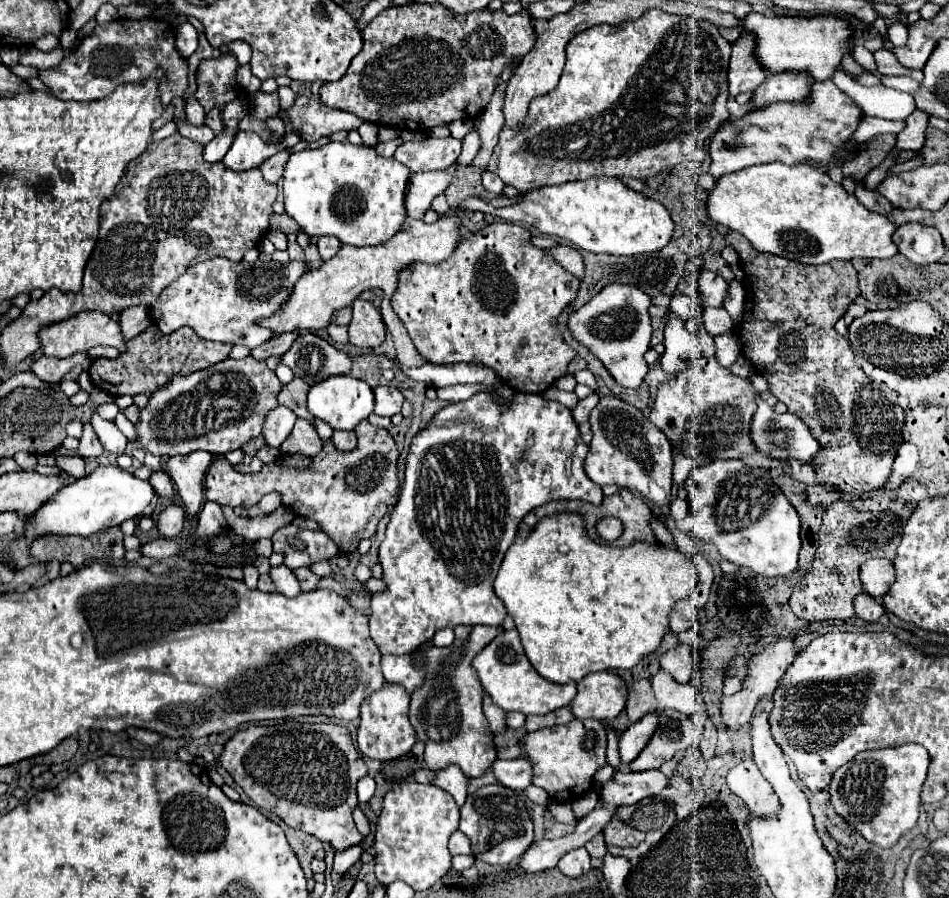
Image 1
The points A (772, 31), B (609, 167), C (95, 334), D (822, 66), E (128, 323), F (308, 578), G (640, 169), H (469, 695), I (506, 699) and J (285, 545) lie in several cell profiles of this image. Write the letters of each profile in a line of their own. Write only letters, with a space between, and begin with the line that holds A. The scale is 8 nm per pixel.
A D
B G
C
E
F
H
I
J

